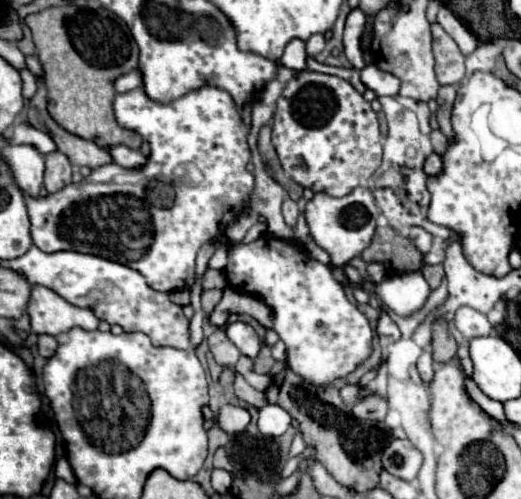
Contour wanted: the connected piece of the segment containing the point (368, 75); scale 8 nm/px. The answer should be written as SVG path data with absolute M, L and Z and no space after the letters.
M367 65L365 69L361 69L361 81L365 83L367 89L379 93L379 97L381 95L395 97L399 93L399 79L395 79L391 73L381 71L375 65Z

